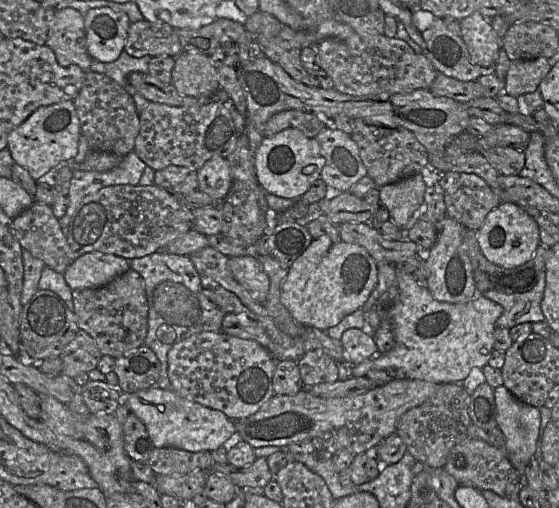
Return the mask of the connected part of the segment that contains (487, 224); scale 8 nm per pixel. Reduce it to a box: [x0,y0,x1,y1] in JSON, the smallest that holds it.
[476,202,540,268]

